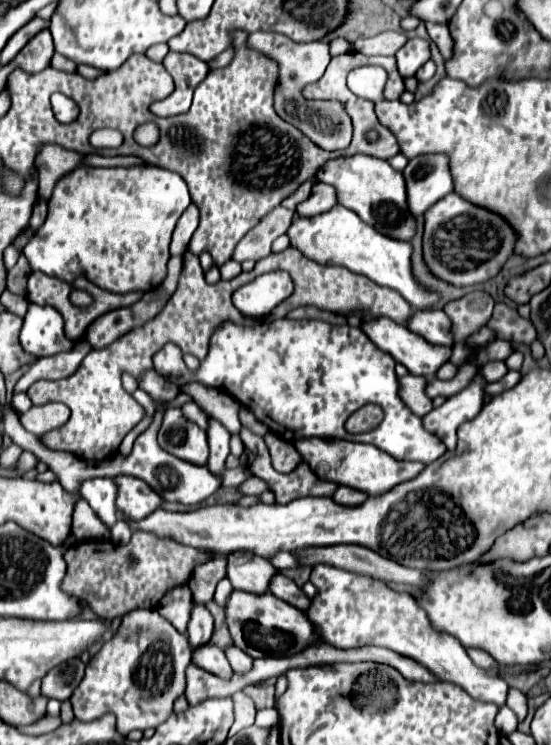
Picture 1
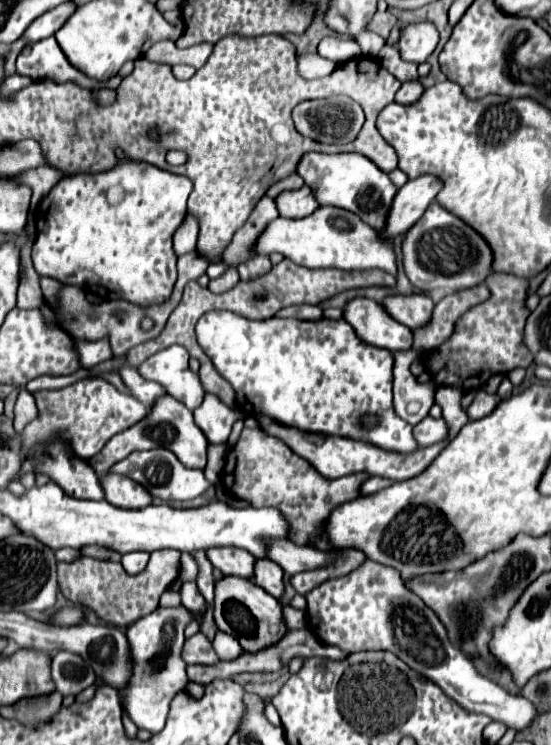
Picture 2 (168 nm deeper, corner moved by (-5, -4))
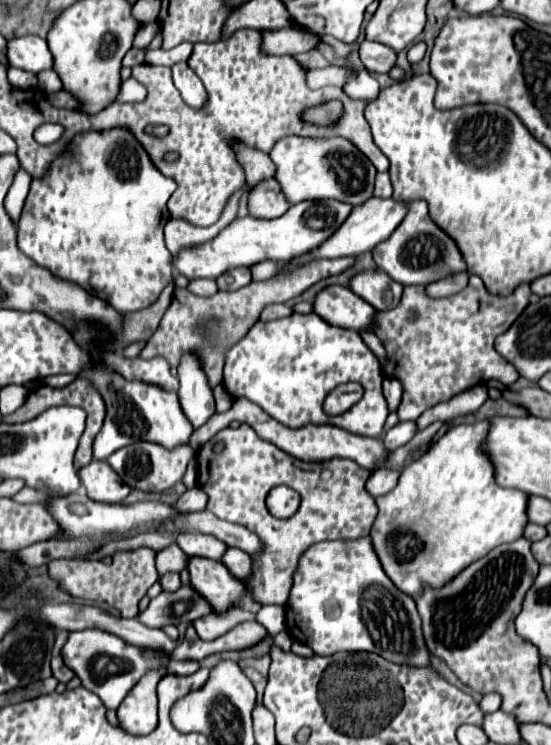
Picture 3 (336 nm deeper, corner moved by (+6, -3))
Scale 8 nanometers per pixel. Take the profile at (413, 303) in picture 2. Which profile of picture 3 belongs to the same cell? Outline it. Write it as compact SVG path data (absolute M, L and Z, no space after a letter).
M364 271L352 277L350 289L378 311L388 311L400 303L404 285L396 283L382 271Z

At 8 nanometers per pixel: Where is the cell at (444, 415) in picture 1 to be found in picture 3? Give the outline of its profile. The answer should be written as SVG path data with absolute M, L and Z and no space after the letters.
M404 421L404 423L398 423L396 427L392 427L386 435L384 435L384 443L392 449L398 449L406 443L410 443L410 439L418 433L418 427L416 427L416 421Z

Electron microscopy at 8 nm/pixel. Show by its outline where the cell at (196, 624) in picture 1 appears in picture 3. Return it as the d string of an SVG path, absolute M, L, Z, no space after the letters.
M166 573L162 579L160 579L160 585L164 591L178 591L180 589L180 575L178 573Z

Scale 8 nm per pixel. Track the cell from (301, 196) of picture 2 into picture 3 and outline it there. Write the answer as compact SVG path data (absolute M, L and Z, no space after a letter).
M262 181L256 185L248 197L248 209L252 217L260 219L276 219L288 211L290 203L280 191L280 185L272 181Z

